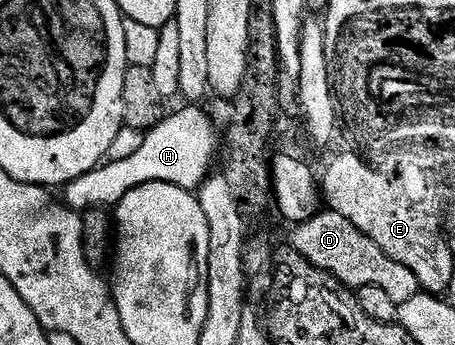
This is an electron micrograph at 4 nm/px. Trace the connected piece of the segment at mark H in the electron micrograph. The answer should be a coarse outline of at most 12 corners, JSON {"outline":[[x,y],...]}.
{"outline":[[185,105],[142,147],[63,189],[69,209],[110,208],[144,183],[197,191],[220,140]]}

